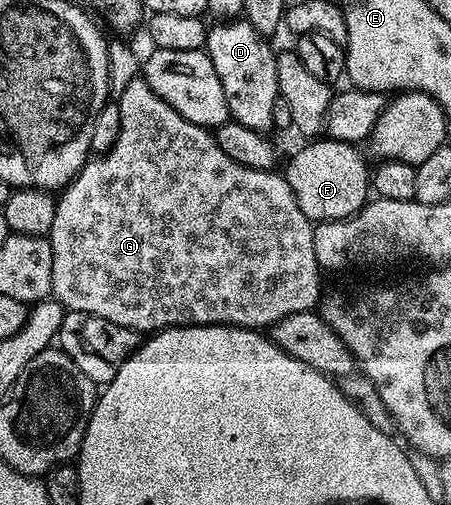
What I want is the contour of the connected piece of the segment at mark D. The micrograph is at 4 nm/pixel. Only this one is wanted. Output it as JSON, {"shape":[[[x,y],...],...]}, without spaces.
{"shape":[[[221,20],[208,27],[203,47],[215,64],[215,76],[223,84],[223,96],[227,96],[229,117],[260,134],[272,131],[273,109],[279,97],[277,54],[268,46],[266,35],[260,34],[251,23],[244,20]]]}

